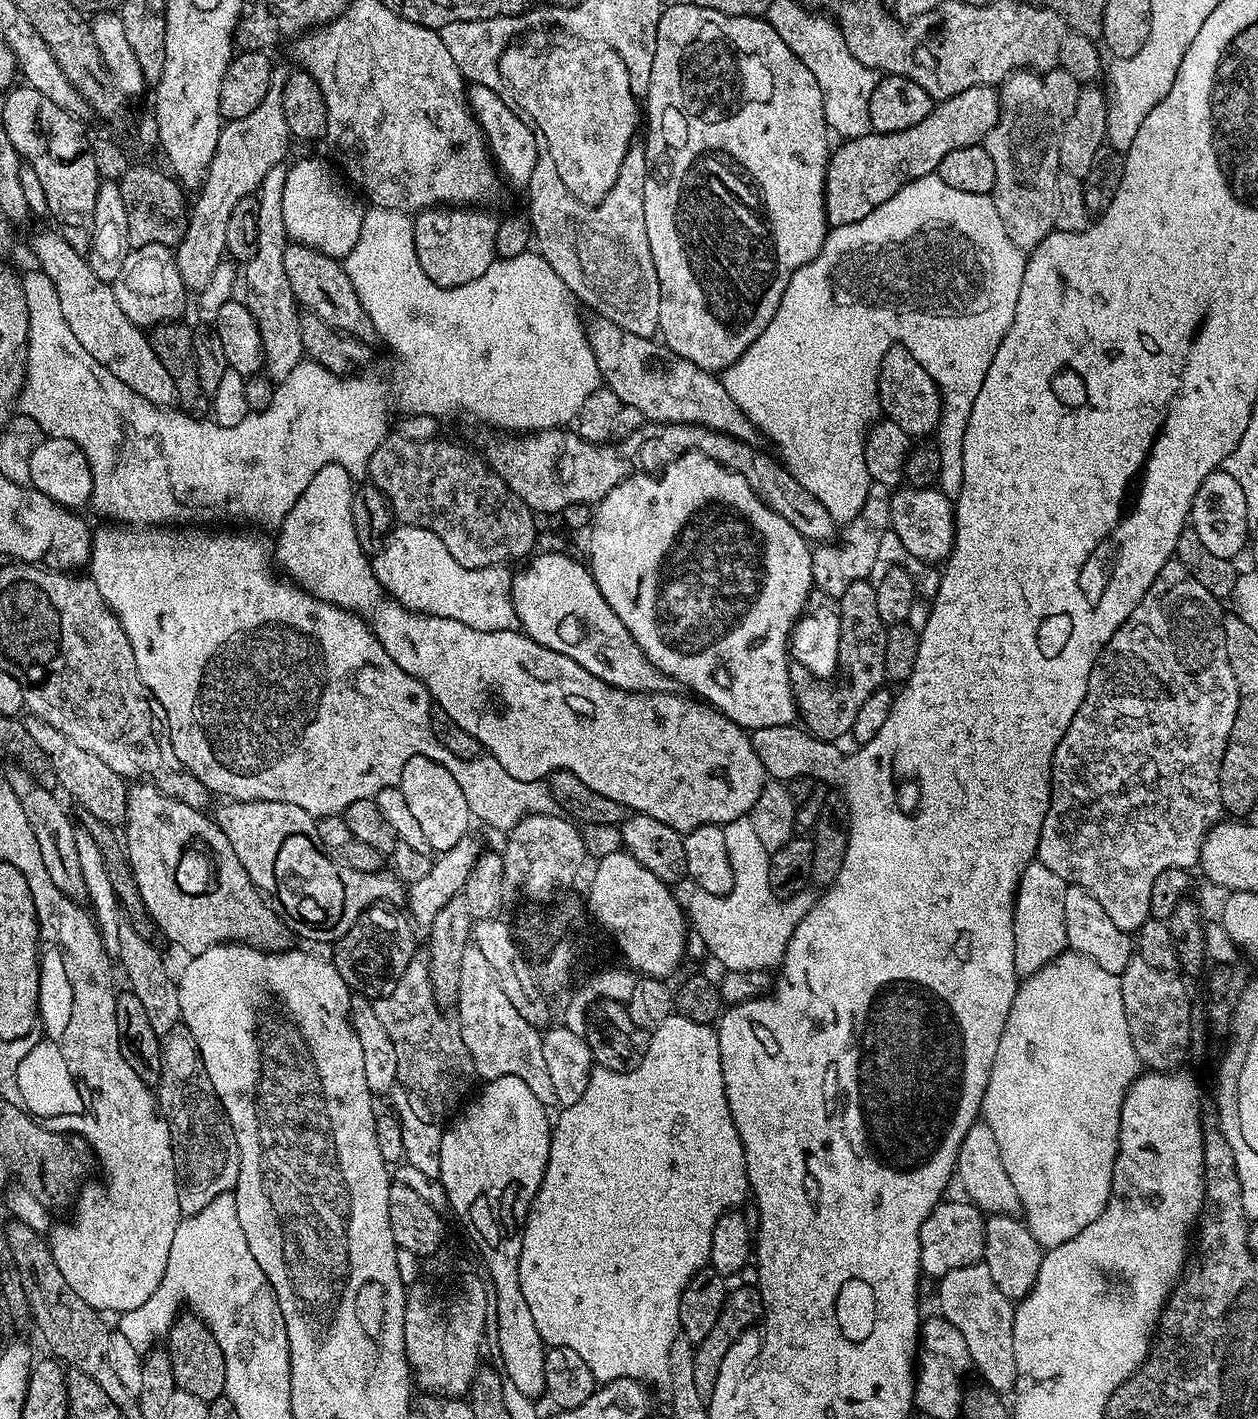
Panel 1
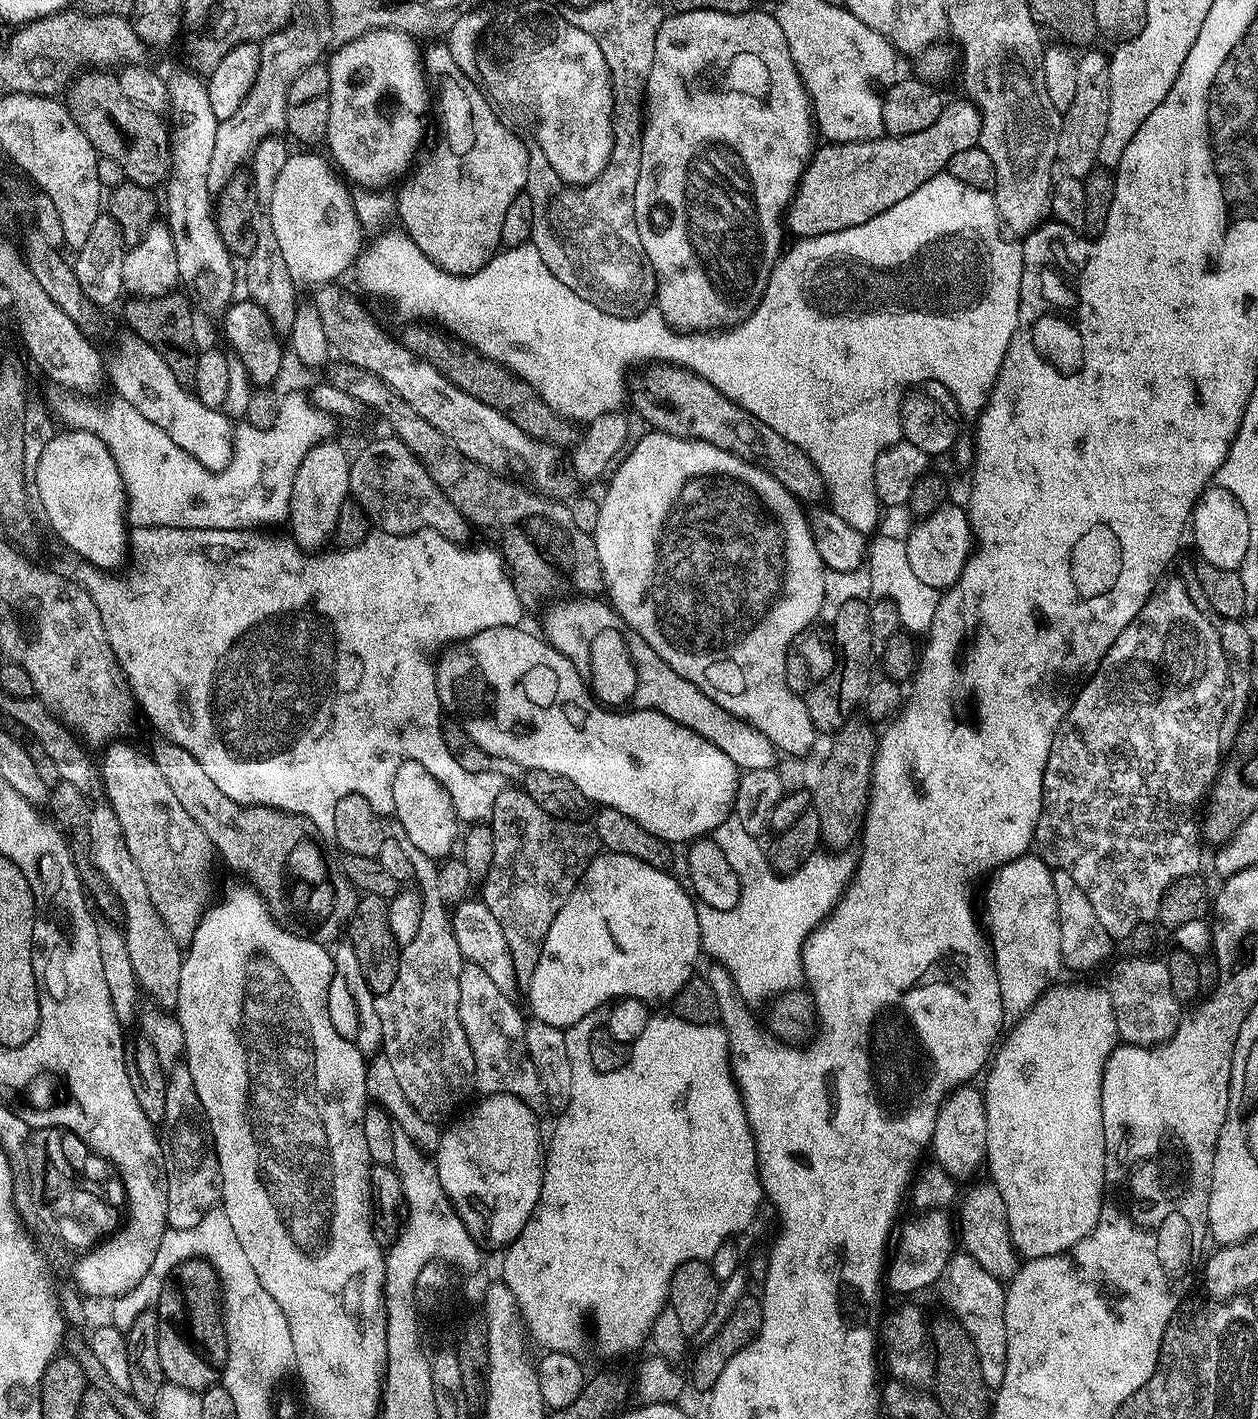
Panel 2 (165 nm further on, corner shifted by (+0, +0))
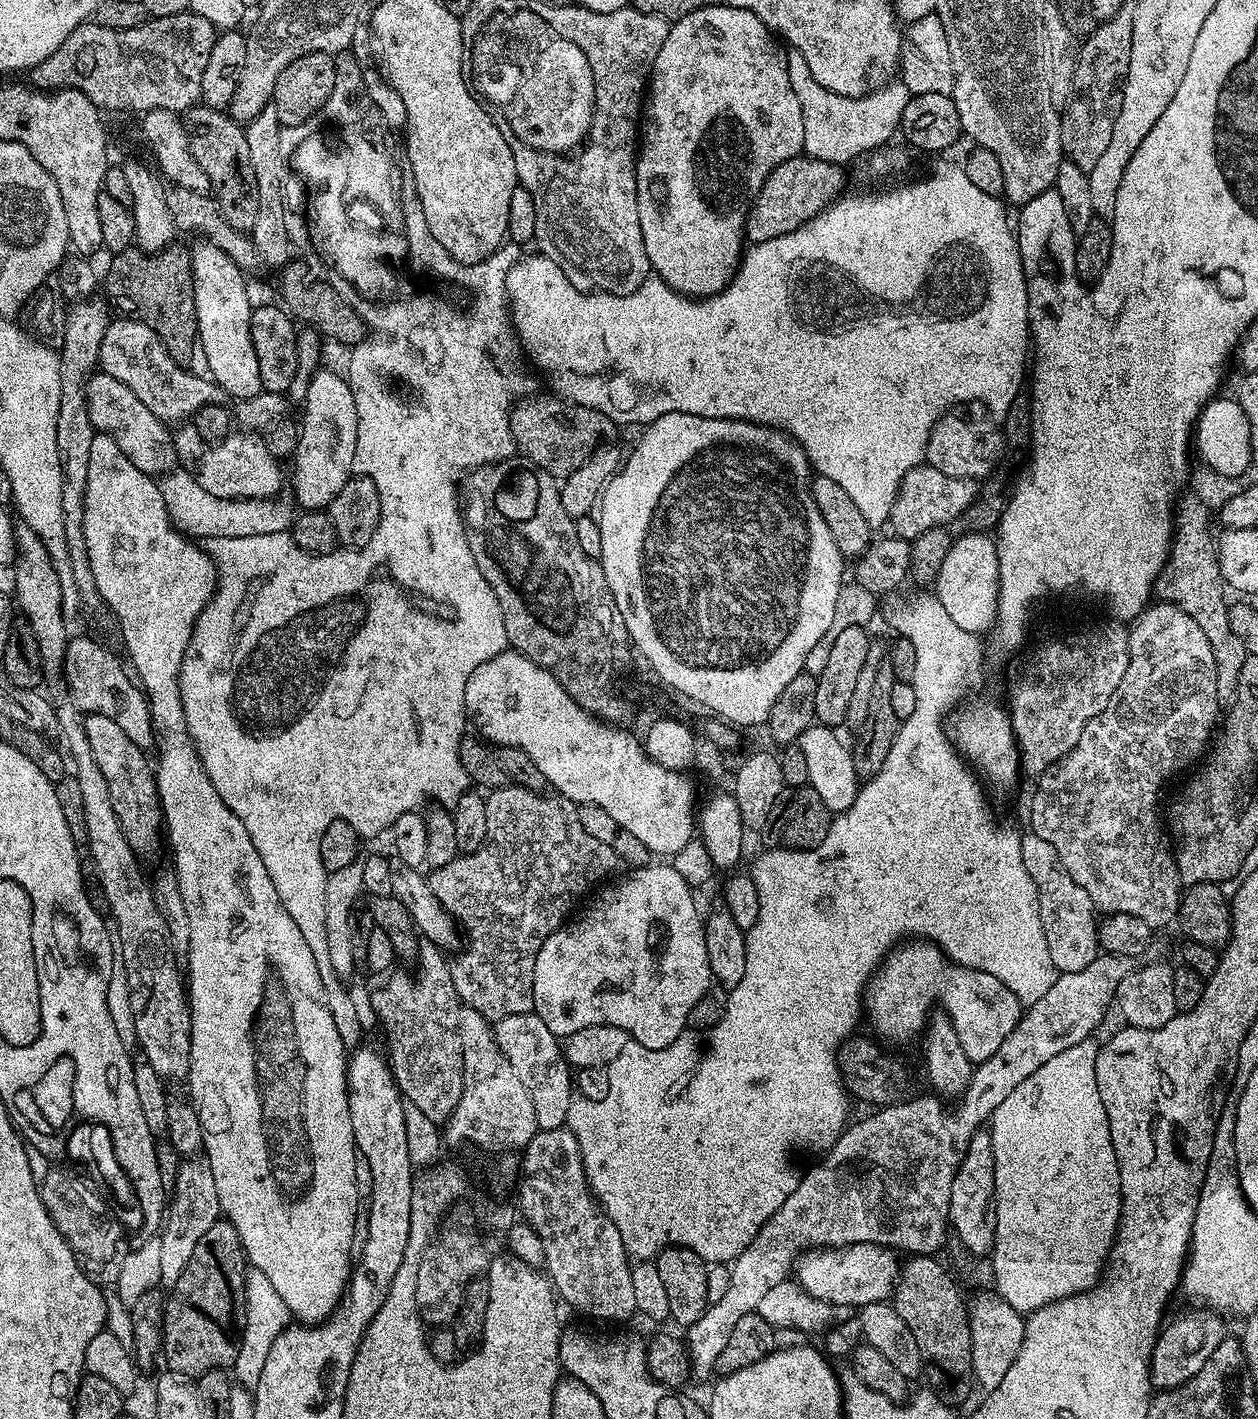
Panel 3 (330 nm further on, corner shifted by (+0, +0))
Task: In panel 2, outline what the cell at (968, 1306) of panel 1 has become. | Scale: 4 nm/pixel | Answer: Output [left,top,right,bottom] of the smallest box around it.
[938,1251,1006,1390]

